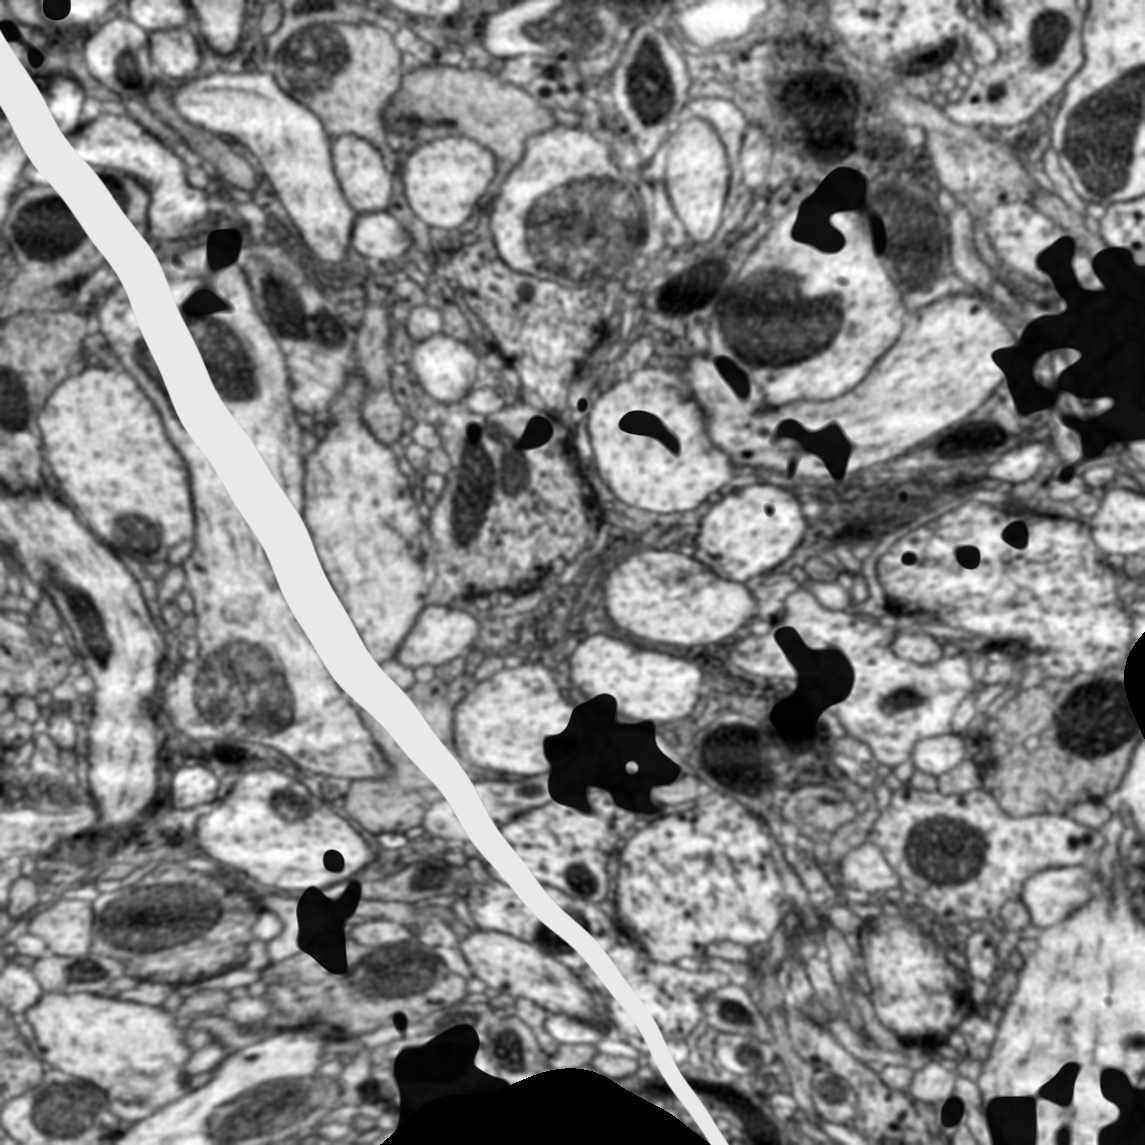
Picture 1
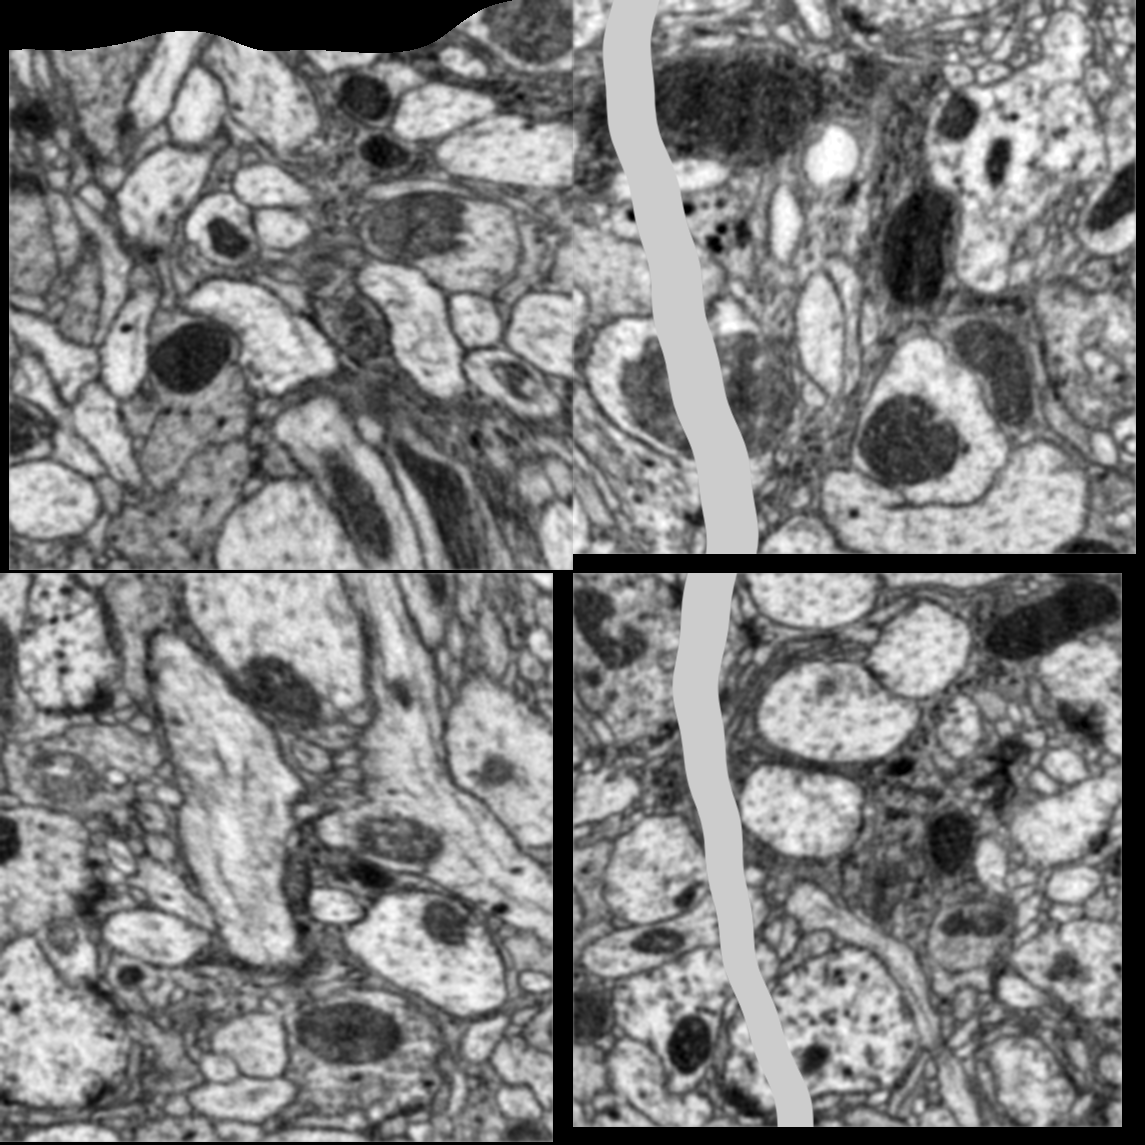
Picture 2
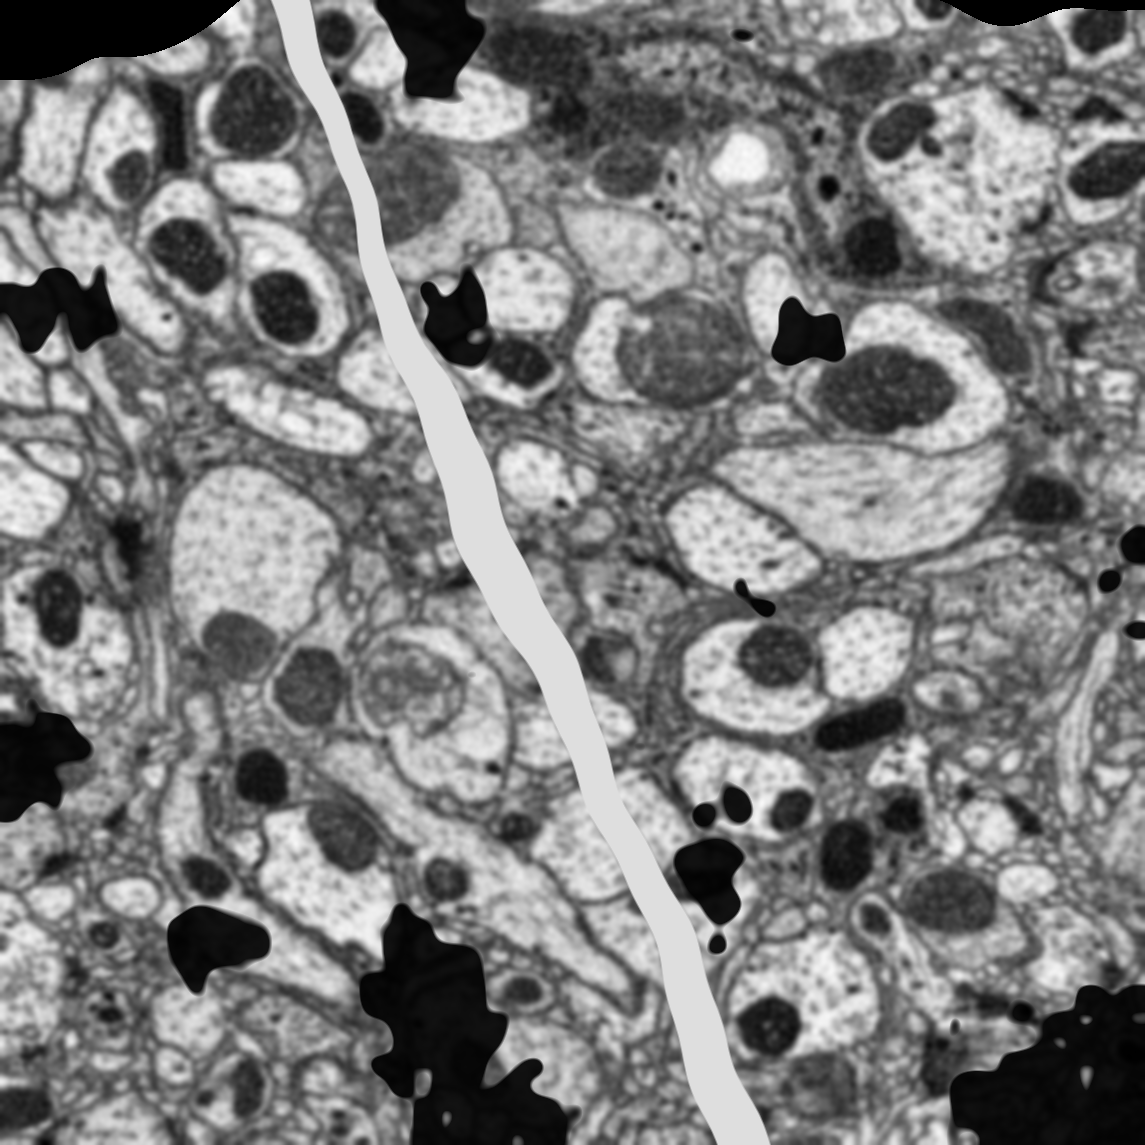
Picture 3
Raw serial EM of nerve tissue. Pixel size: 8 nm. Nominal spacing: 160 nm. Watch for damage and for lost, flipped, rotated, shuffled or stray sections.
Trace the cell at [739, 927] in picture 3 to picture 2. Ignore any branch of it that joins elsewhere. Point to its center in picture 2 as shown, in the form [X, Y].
[642, 948]

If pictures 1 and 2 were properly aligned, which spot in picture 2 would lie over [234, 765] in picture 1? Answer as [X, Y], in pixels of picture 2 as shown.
[391, 896]

